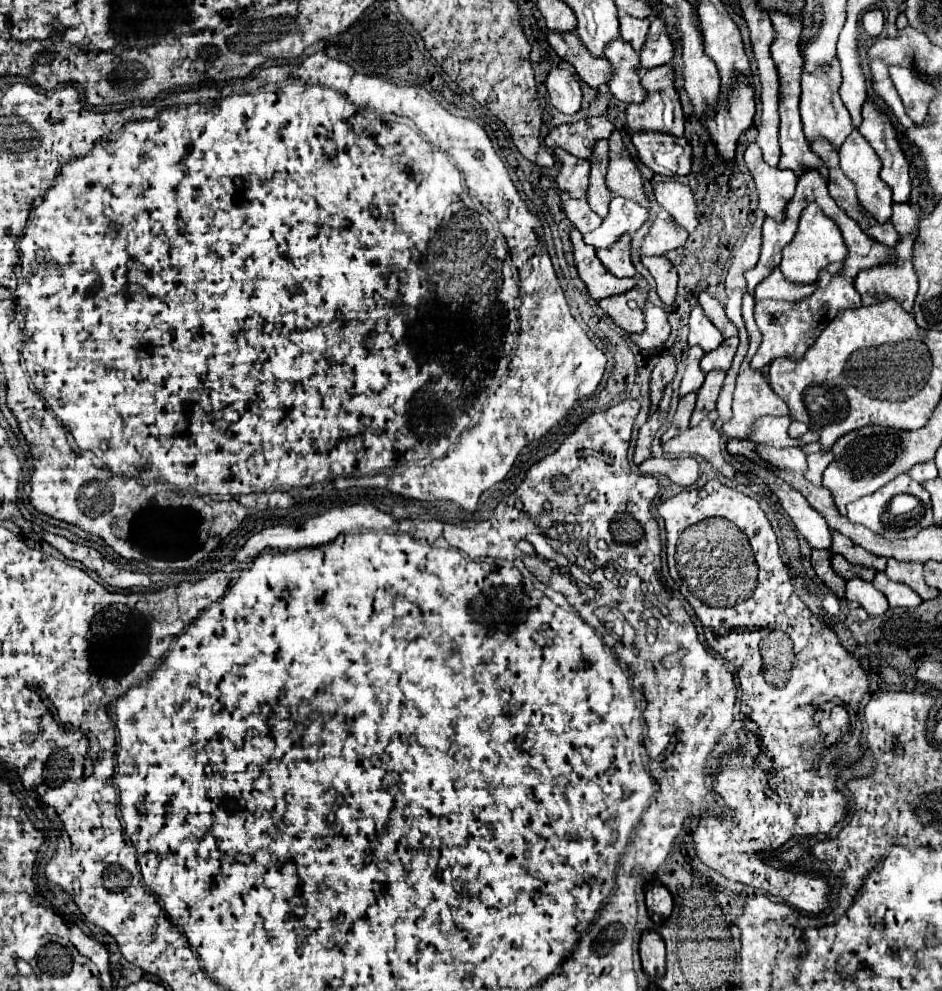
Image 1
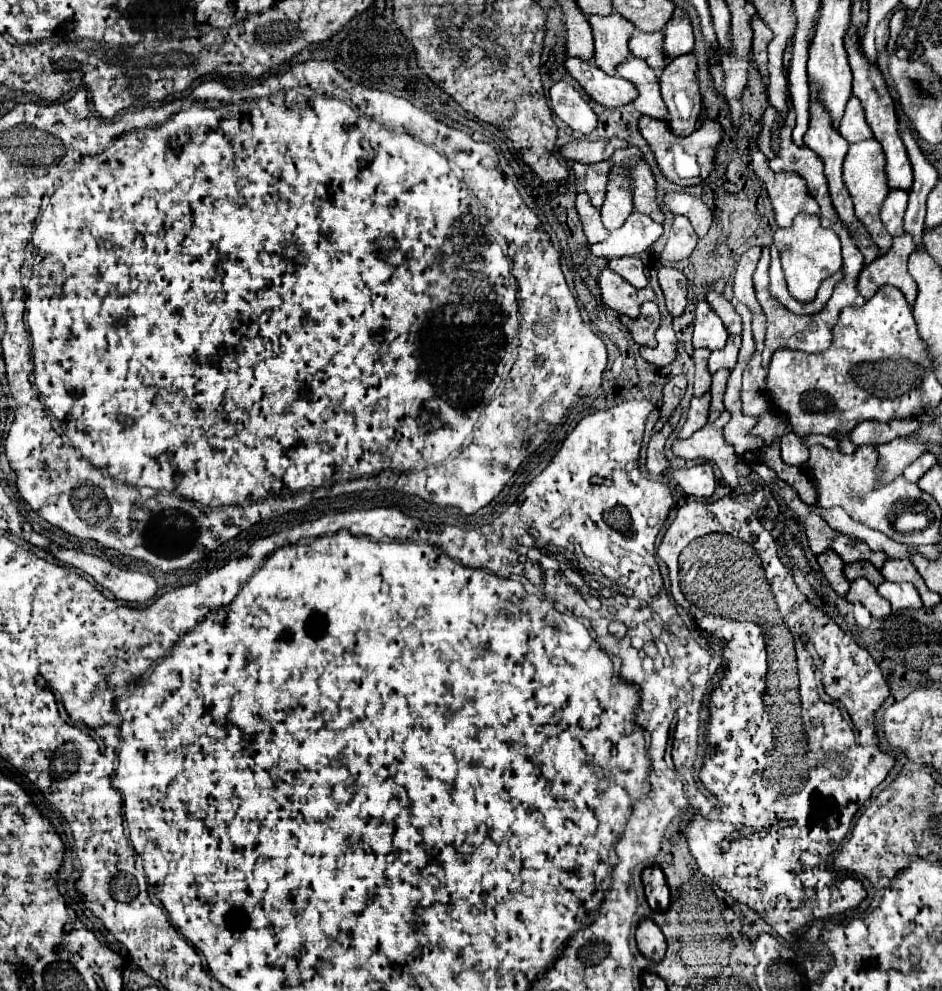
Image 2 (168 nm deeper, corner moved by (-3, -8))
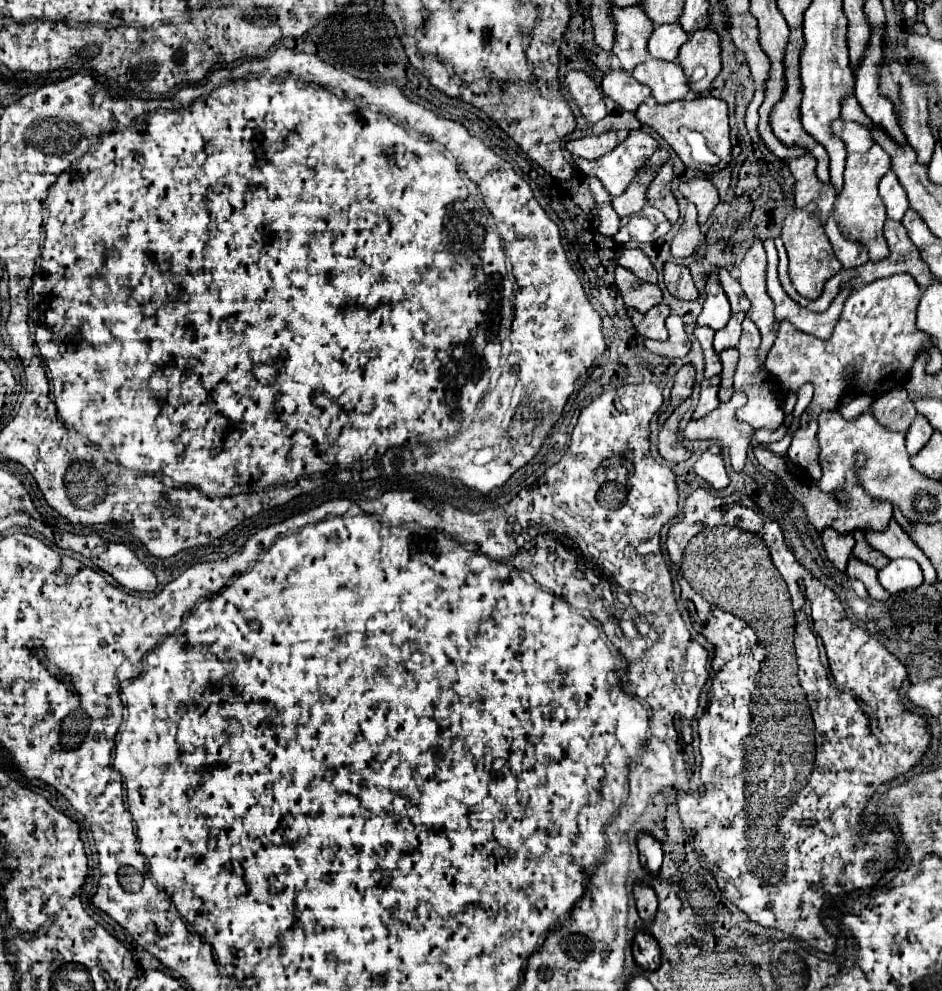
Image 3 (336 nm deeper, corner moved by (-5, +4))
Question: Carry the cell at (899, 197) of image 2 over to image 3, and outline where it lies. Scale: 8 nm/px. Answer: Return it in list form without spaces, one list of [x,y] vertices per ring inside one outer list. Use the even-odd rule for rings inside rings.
[[[888,171],[882,181],[880,181],[880,197],[886,205],[888,211],[888,219],[896,219],[902,221],[906,209],[908,209],[908,199],[904,189],[898,185],[898,179],[892,171]]]

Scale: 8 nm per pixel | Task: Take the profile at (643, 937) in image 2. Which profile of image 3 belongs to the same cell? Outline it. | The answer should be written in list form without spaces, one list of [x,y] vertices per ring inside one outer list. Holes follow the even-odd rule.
[[[636,883],[634,887],[634,899],[636,899],[636,907],[638,907],[638,915],[644,923],[654,921],[656,917],[656,893],[642,883]]]

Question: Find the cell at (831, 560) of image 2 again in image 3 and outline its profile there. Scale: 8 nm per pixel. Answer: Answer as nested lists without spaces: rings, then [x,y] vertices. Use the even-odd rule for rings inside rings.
[[[824,529],[822,533],[822,543],[826,549],[826,555],[830,559],[830,563],[838,569],[838,571],[846,571],[850,553],[852,553],[852,545],[854,545],[854,537],[852,535],[842,535],[834,529]]]

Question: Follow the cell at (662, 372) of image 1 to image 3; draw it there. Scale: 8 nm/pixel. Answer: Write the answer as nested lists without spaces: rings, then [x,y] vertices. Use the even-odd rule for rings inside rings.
[[[682,365],[680,371],[674,377],[674,387],[672,387],[672,397],[670,397],[670,407],[668,411],[664,411],[660,415],[660,423],[670,415],[670,411],[674,411],[686,397],[690,397],[692,393],[692,385],[694,385],[694,367],[692,365]]]

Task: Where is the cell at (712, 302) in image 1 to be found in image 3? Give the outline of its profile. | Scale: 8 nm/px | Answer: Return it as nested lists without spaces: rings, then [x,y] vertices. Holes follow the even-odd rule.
[[[720,269],[718,271],[720,275],[720,285],[724,287],[724,293],[732,305],[732,313],[738,313],[738,311],[748,311],[750,309],[750,301],[746,299],[746,295],[742,293],[742,287],[740,283],[726,271],[726,269]]]

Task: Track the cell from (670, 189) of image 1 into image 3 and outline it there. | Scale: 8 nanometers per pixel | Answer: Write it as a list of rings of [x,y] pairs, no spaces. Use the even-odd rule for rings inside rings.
[[[690,179],[686,183],[680,183],[678,191],[690,201],[696,205],[698,209],[698,223],[704,225],[706,219],[710,217],[712,209],[718,205],[718,191],[716,187],[708,181],[708,179]]]

